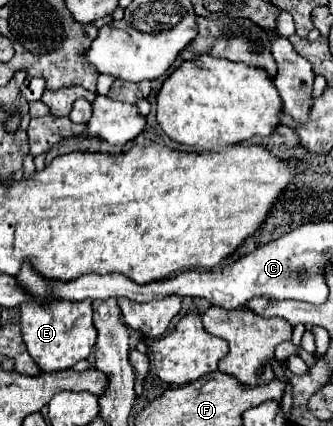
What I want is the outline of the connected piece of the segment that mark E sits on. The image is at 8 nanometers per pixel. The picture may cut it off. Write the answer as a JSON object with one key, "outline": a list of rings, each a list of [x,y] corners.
{"outline":[[[63,301],[51,303],[51,307],[39,307],[39,303],[23,303],[19,323],[29,355],[45,373],[63,371],[73,367],[77,361],[87,359],[97,341],[91,301]]]}

